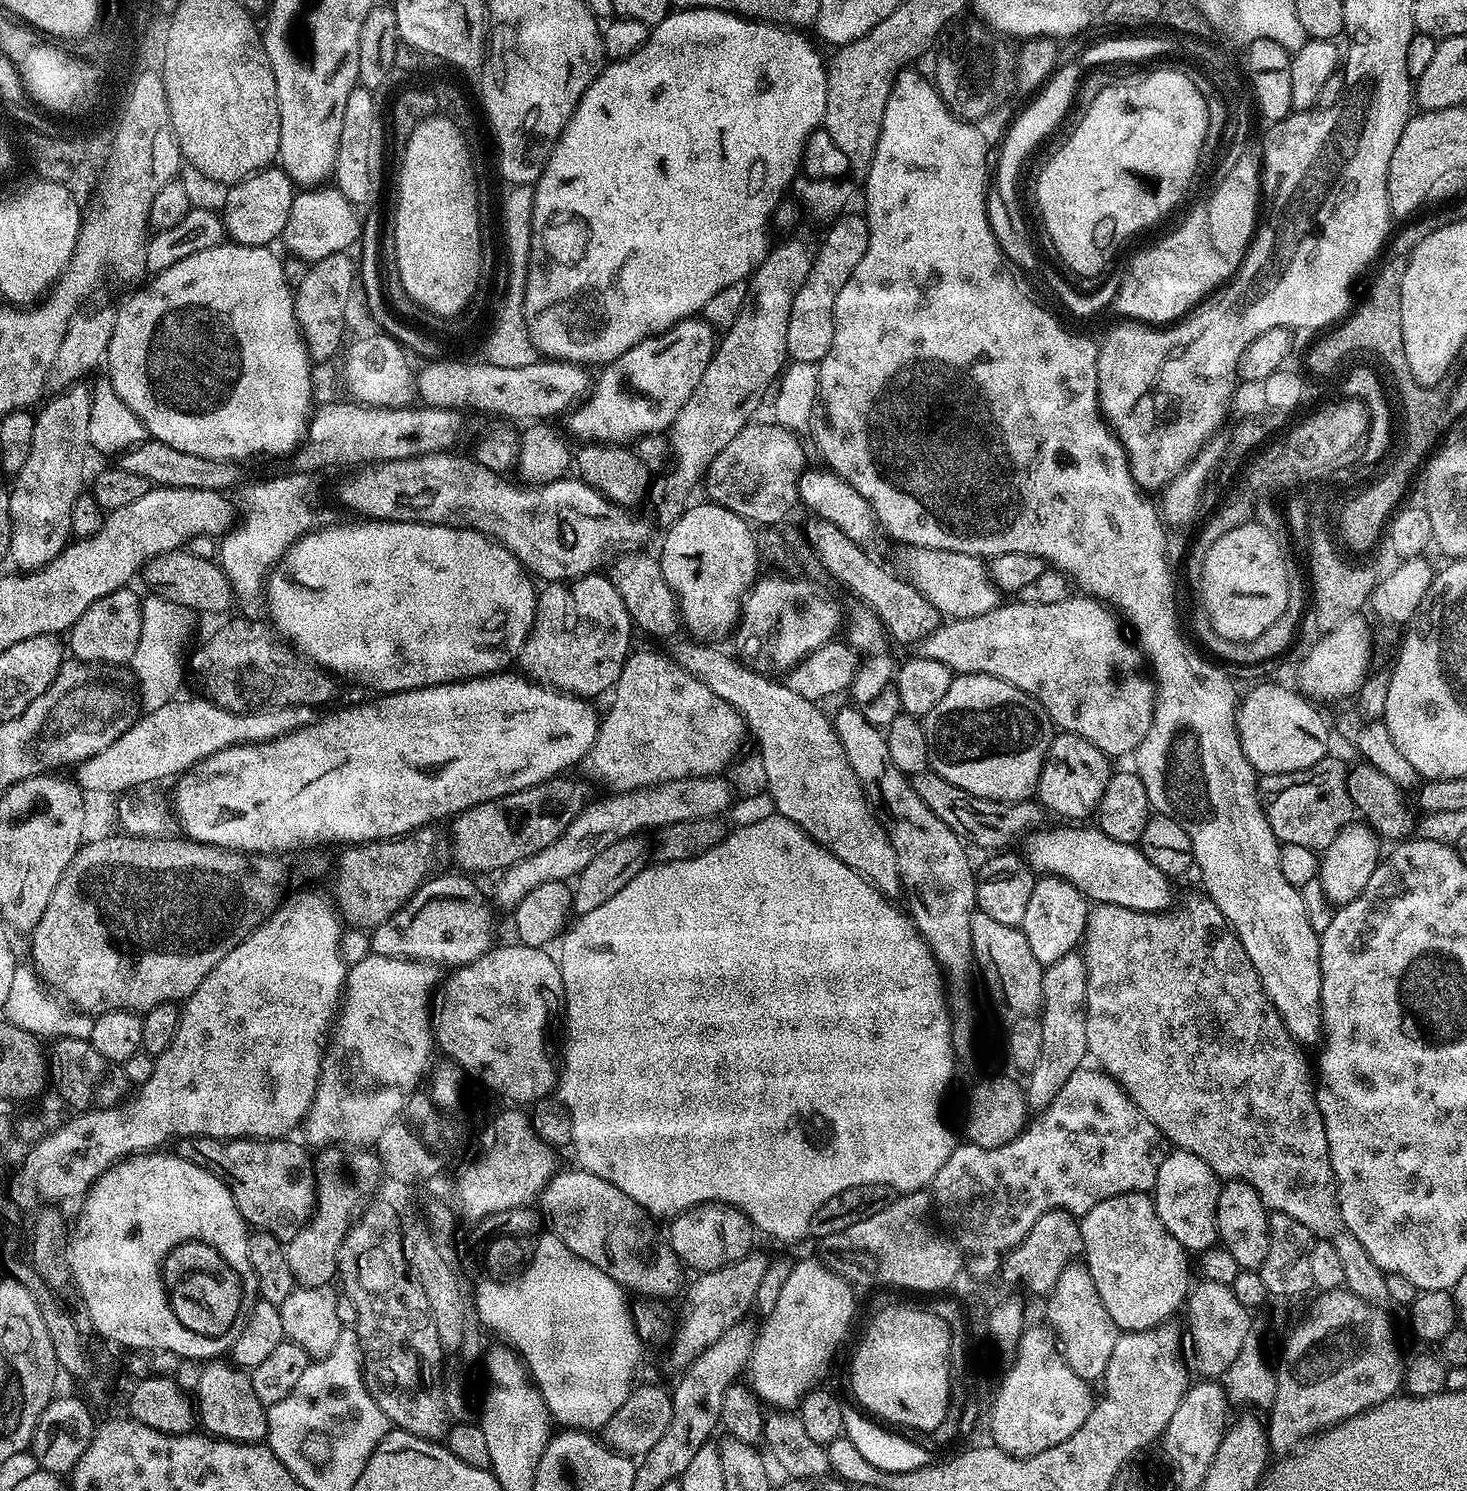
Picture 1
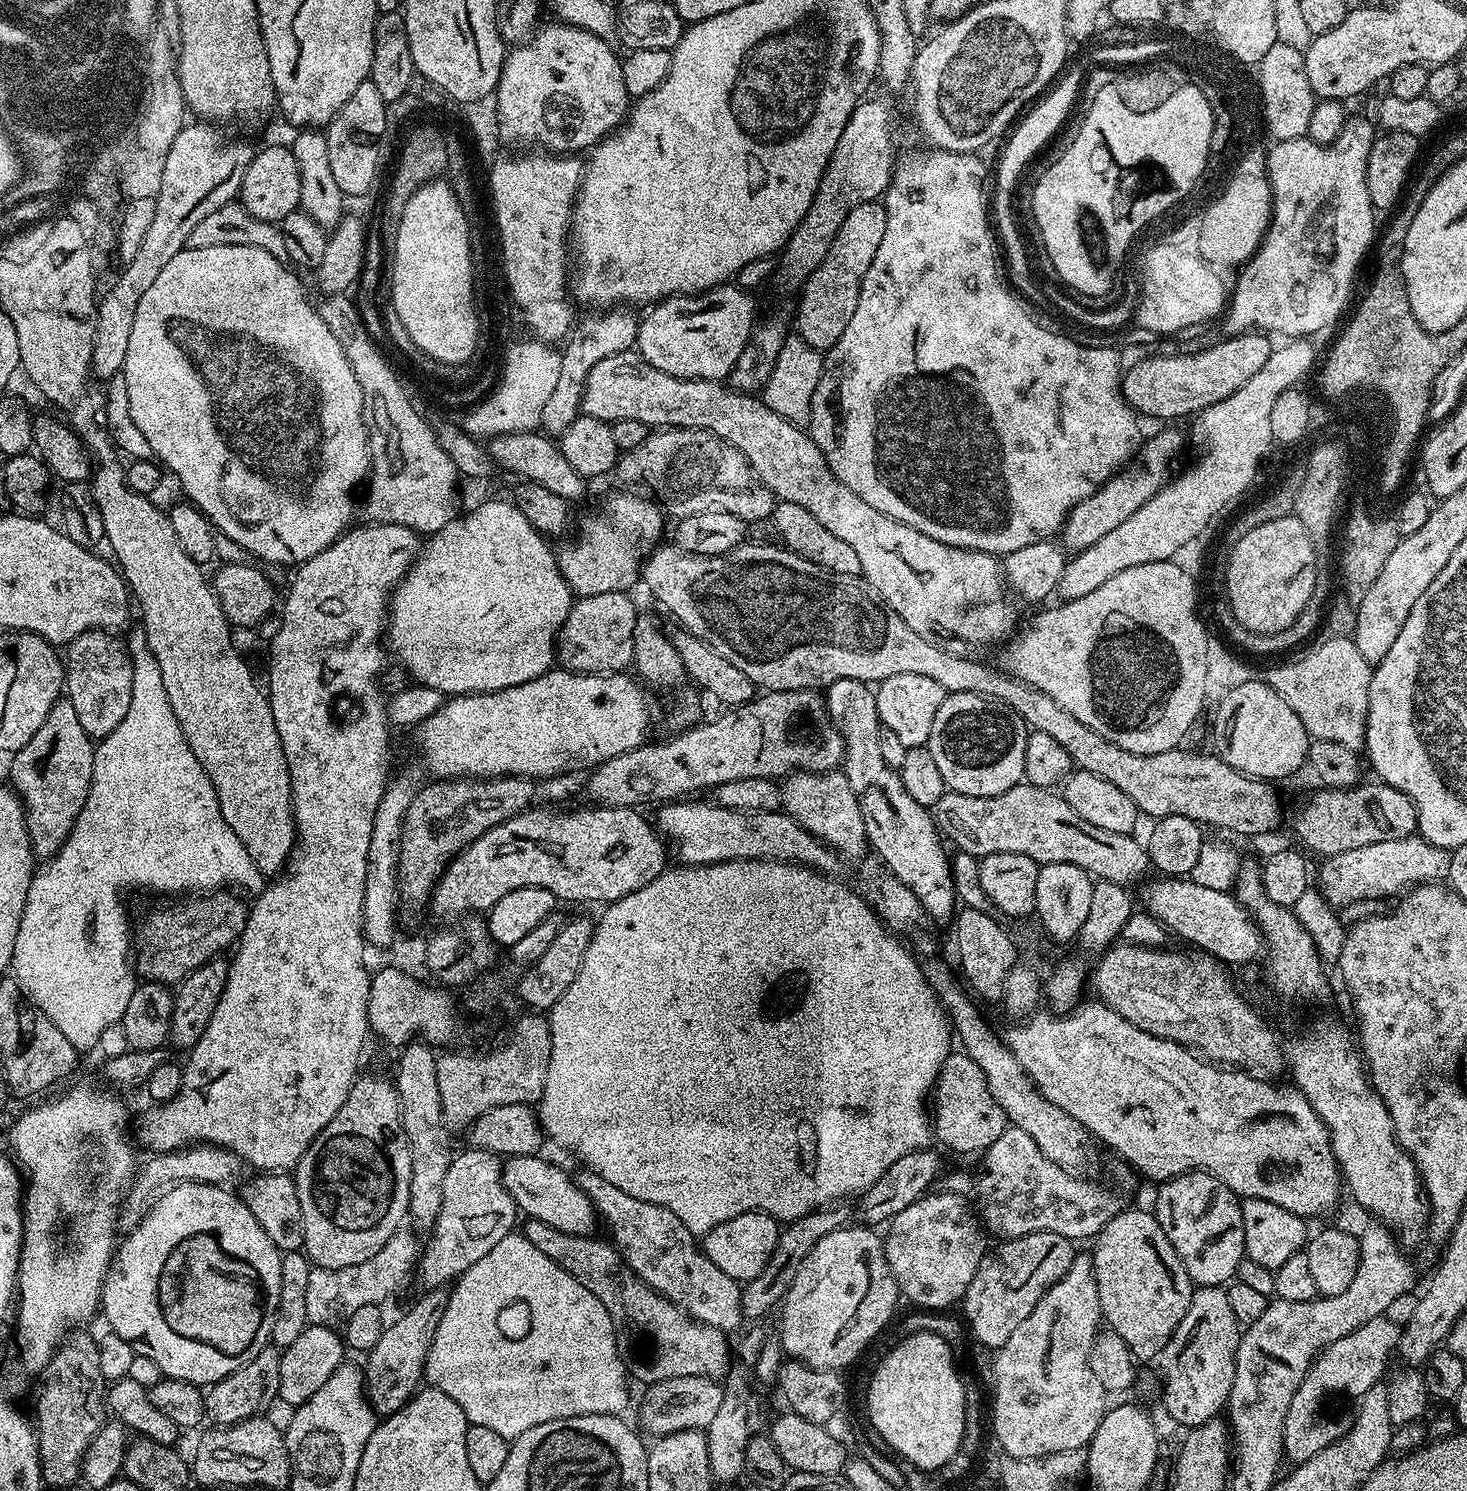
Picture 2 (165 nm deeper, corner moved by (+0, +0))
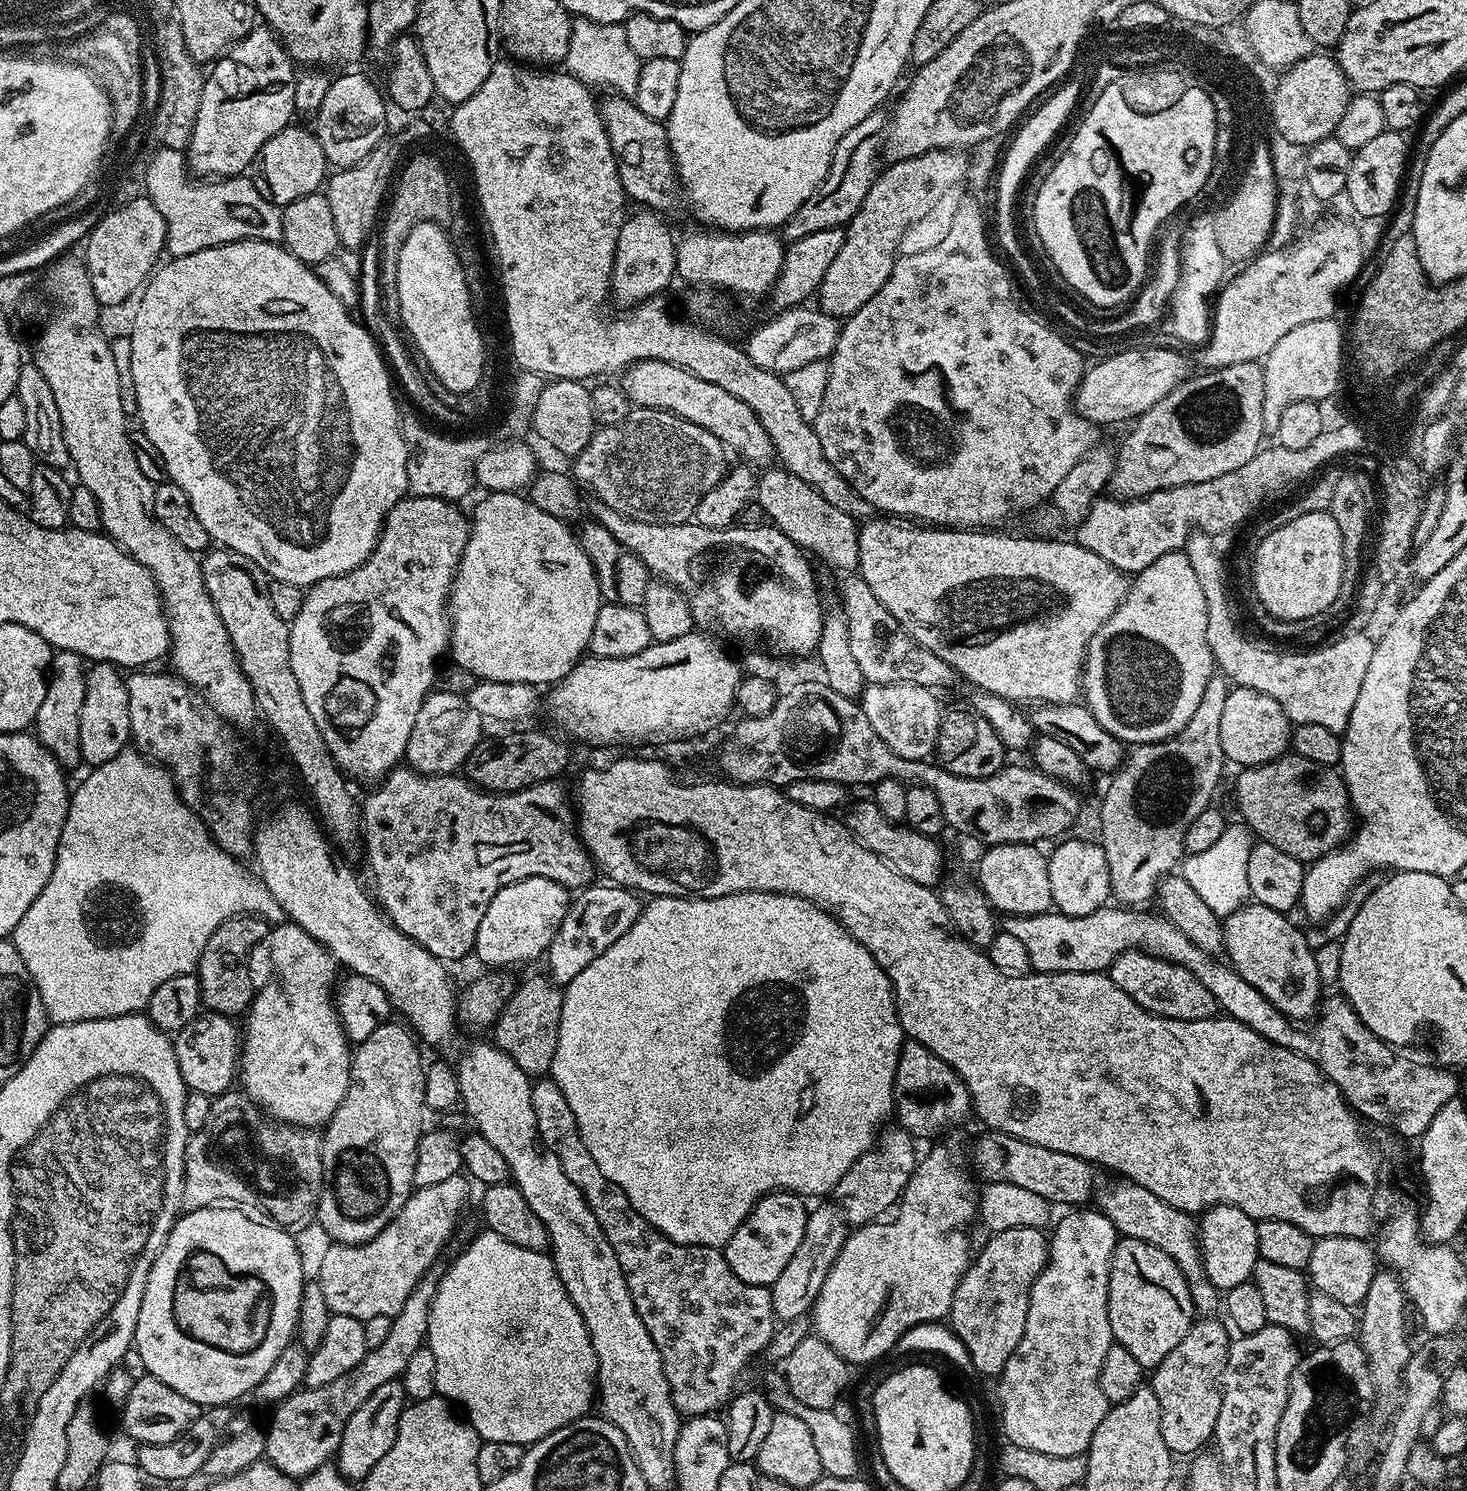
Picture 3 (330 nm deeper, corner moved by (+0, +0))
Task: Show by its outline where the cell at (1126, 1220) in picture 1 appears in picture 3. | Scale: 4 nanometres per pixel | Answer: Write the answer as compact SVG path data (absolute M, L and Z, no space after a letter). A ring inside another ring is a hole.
M1120 1238L1116 1241L1116 1249L1110 1262L1110 1290L1108 1291L1108 1317L1110 1330L1115 1343L1121 1344L1130 1355L1145 1368L1154 1370L1186 1338L1190 1326L1194 1323L1192 1295L1188 1289L1186 1278L1178 1270L1178 1266L1170 1258L1170 1254L1162 1254L1158 1246L1150 1246L1150 1242Z

